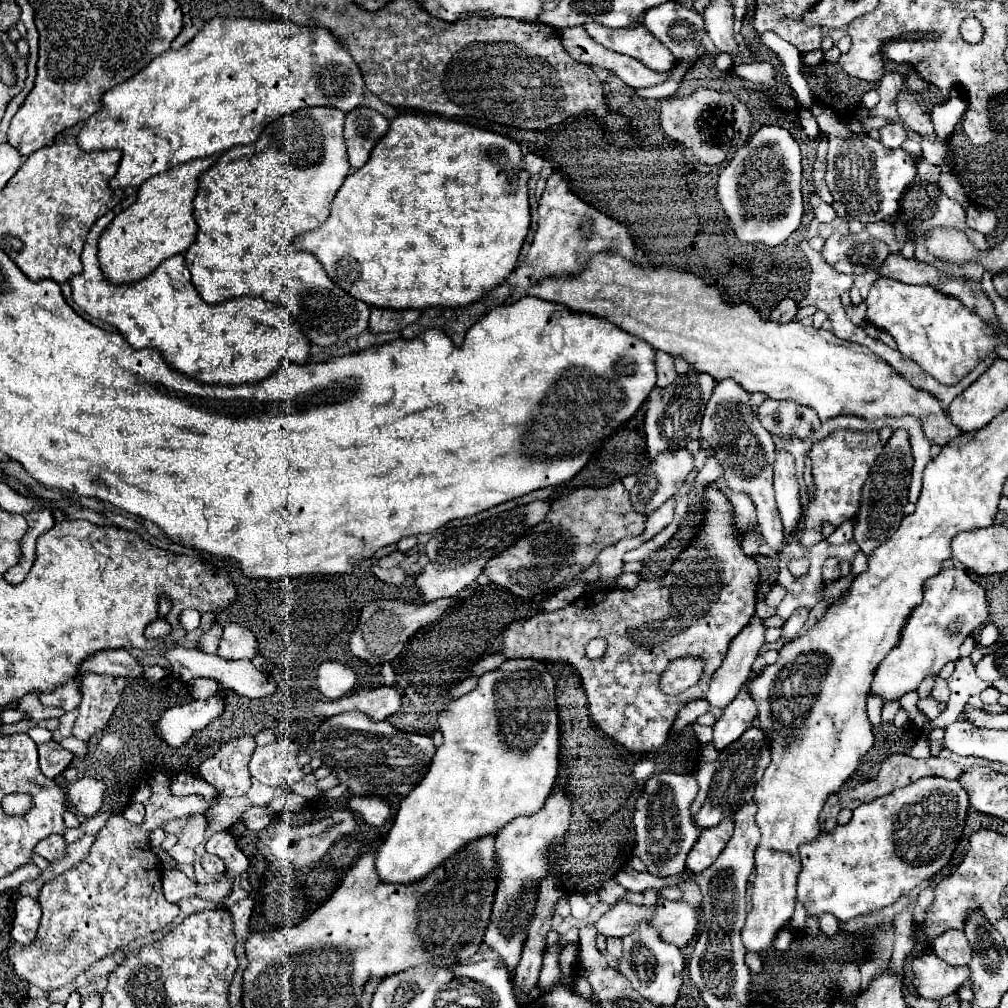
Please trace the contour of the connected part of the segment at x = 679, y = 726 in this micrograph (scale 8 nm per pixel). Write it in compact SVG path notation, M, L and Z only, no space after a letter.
M693 700L693 702L685 704L685 706L679 710L679 714L677 714L677 718L675 718L675 724L673 724L671 732L679 734L685 726L693 724L701 714L705 714L707 708L709 708L709 702L707 702L707 700Z

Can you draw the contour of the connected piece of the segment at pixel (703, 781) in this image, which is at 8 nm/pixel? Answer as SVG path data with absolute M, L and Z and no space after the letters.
M749 728L739 740L719 752L719 758L713 764L701 764L697 772L699 794L691 804L691 812L695 814L695 822L701 828L717 826L721 820L731 818L743 804L753 798L755 782L763 776L763 770L769 766L769 738L761 728Z

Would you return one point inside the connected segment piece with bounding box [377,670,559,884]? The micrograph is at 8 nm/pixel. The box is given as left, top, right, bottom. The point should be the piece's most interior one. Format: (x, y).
(499, 759)

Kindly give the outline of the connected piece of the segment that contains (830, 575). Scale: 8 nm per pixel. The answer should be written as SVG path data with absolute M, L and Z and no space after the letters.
M827 558L823 564L823 582L831 584L839 580L839 560L837 558Z

